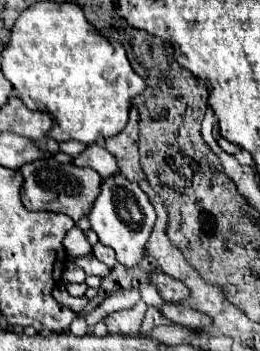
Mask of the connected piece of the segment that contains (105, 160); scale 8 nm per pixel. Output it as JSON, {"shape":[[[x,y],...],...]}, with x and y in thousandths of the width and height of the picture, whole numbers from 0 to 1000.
{"shape":[[[346,413],[308,447],[285,453],[285,470],[354,476],[392,499],[392,510],[408,510],[415,499],[454,499],[462,493],[446,447],[385,413]]]}

